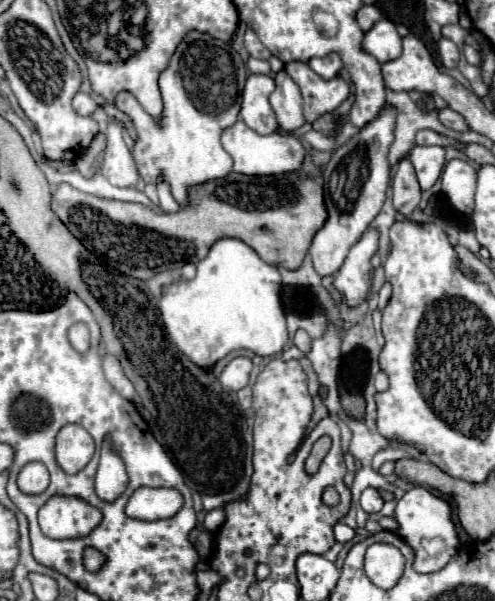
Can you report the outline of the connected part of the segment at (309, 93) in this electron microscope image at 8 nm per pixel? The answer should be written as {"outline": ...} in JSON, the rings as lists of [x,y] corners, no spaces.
{"outline":[[[290,62],[286,64],[288,74],[300,86],[304,98],[304,118],[314,122],[326,112],[338,108],[350,94],[350,84],[340,76],[332,80],[322,80],[308,64]]]}

